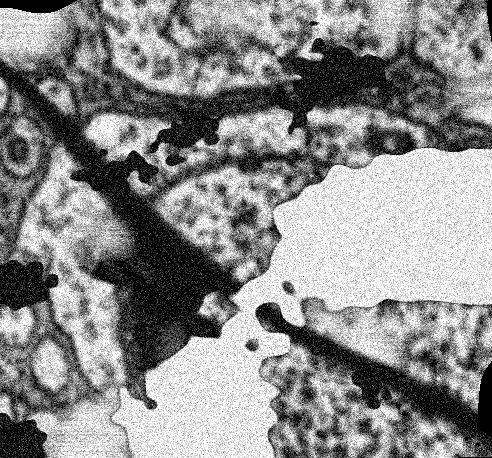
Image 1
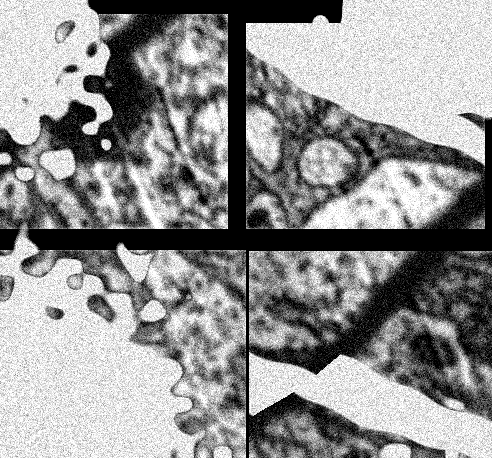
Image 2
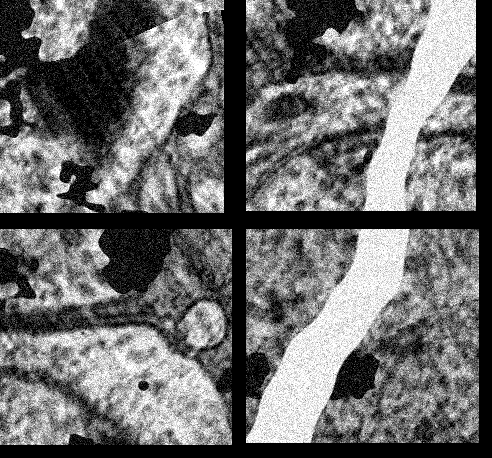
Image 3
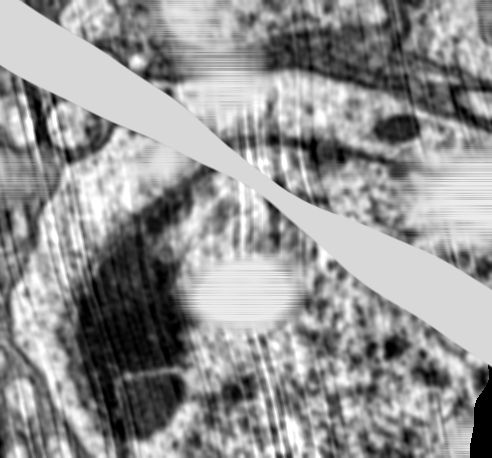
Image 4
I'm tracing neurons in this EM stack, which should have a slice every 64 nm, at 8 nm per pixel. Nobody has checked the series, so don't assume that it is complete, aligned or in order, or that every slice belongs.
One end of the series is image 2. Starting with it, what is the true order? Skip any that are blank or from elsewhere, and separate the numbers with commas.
2, 3, 1, 4

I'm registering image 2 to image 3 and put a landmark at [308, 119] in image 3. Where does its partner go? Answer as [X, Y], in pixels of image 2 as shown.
[395, 359]

